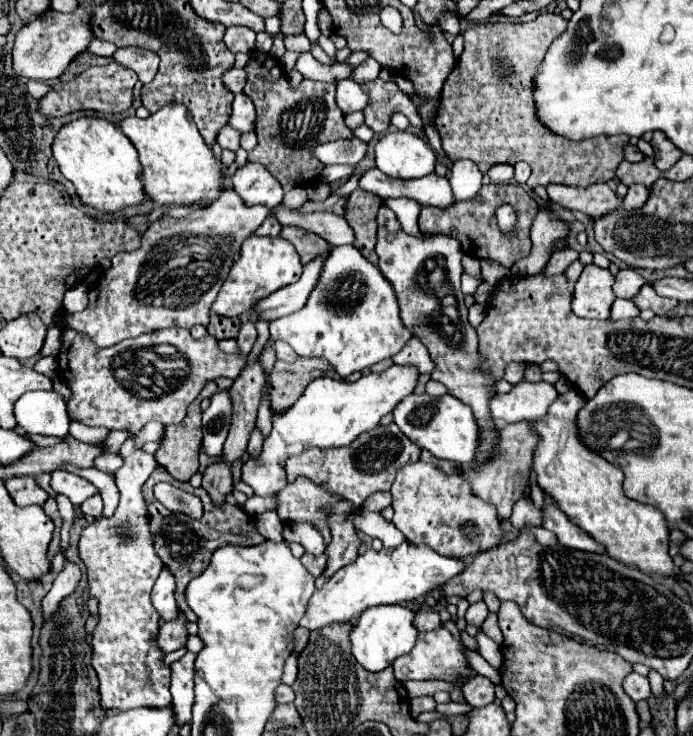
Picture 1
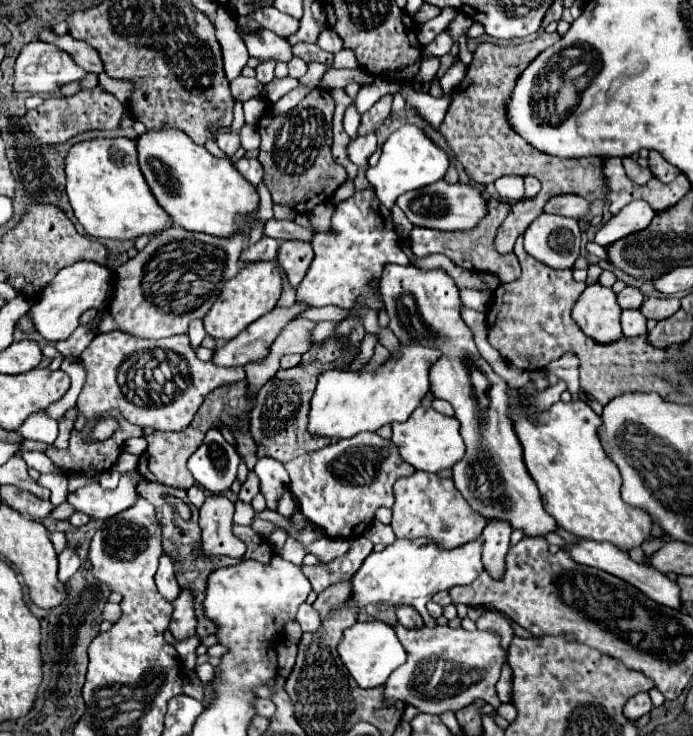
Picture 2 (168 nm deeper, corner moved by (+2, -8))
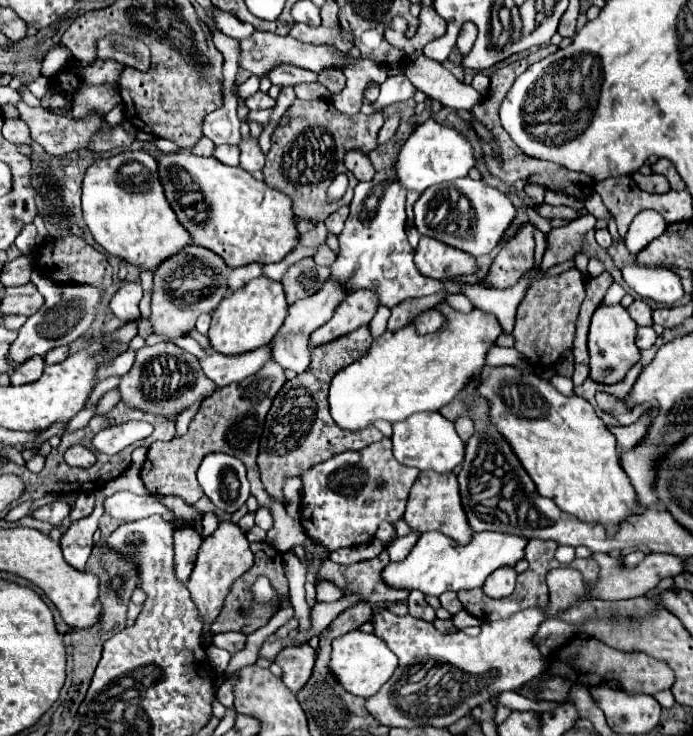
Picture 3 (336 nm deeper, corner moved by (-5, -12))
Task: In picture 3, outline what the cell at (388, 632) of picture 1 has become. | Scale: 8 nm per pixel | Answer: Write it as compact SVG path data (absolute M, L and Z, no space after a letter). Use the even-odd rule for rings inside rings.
M353 630L353 632L347 632L333 640L329 672L353 696L369 698L369 696L377 694L379 688L393 676L395 668L397 668L397 656L393 652L389 652L385 642L381 638L377 640L375 634L363 634L359 630Z

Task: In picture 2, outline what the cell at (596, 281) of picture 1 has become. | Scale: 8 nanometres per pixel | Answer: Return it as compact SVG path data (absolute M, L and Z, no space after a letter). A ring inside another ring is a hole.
M596 282L586 286L582 296L576 300L572 318L582 332L596 342L614 342L622 338L620 312L614 290Z

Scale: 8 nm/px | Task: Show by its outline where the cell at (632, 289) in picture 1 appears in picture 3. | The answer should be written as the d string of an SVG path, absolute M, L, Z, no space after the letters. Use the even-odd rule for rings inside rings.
M635 300L631 306L629 306L629 316L639 324L639 326L653 326L653 320L651 320L651 308L643 302L643 300Z

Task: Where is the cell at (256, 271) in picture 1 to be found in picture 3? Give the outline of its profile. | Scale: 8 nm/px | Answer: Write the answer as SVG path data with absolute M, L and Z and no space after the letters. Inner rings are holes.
M263 276L255 278L237 292L233 292L229 298L225 296L217 306L207 334L211 348L225 356L237 356L257 350L275 338L285 316L287 316L287 302L281 284L267 280Z

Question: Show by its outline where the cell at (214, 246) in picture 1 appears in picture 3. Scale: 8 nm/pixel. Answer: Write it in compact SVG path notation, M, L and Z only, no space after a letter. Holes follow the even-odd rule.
M191 244L177 256L165 260L155 270L155 276L153 276L155 288L153 288L151 318L149 318L149 322L155 328L155 334L165 334L171 338L187 334L191 328L195 328L195 320L199 318L199 314L213 312L223 300L223 296L229 292L227 276L231 270L217 254L209 250L203 250L203 252L205 252L205 260L201 260L201 246Z

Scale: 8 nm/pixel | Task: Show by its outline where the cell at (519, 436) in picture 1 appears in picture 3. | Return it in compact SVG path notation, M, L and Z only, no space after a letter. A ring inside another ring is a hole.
M499 568L485 580L483 592L489 598L505 598L515 590L515 578L517 572L513 568Z

